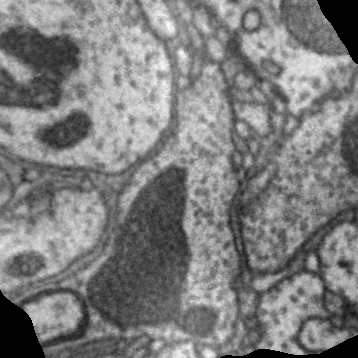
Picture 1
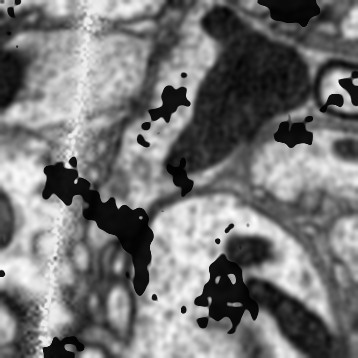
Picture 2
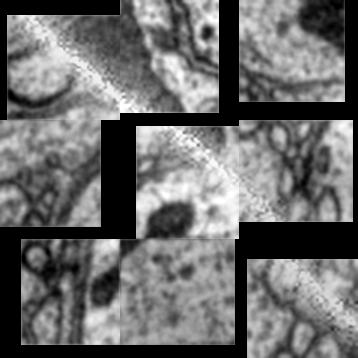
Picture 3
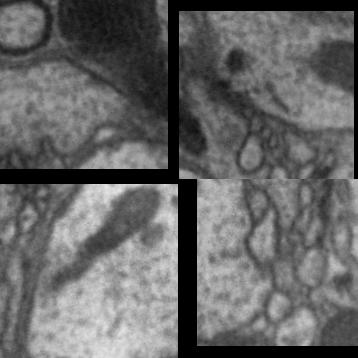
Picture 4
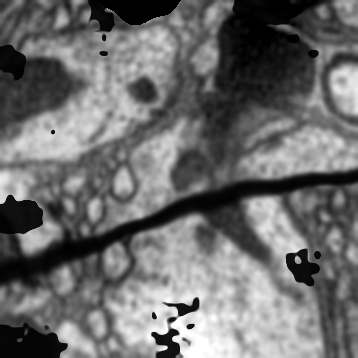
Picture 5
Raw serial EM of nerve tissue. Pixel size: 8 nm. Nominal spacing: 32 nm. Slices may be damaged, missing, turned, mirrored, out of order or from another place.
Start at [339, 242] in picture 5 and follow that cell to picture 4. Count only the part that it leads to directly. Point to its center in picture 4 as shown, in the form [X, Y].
[28, 217]

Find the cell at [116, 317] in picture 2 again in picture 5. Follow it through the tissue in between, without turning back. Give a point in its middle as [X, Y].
[115, 260]

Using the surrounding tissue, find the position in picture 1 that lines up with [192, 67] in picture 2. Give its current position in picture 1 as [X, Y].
[204, 268]

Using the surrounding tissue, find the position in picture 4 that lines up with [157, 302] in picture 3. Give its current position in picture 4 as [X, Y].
[129, 307]

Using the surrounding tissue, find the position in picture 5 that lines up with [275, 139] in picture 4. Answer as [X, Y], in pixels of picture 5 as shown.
[101, 169]

